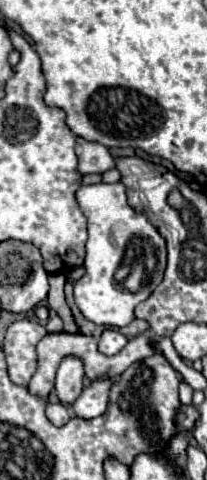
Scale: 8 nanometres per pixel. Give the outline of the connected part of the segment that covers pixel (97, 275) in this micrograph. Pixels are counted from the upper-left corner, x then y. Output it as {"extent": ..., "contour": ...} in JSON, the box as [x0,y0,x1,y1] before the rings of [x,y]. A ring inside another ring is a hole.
{"extent":[74,183,166,327],"contour":[[[98,183],[98,185],[82,185],[76,193],[76,199],[80,203],[80,209],[84,211],[88,219],[88,241],[86,241],[86,259],[84,259],[84,269],[86,275],[74,285],[74,299],[80,311],[84,313],[86,319],[98,325],[108,325],[108,327],[124,327],[132,321],[134,307],[142,301],[146,301],[156,285],[164,277],[166,269],[166,239],[160,235],[160,231],[146,219],[144,213],[132,209],[126,203],[126,193],[124,185],[118,183]],[[132,237],[144,237],[152,243],[154,247],[154,257],[156,261],[146,269],[146,277],[142,277],[142,285],[136,293],[124,289],[120,283],[114,281],[114,273],[122,263],[126,245]]]}

